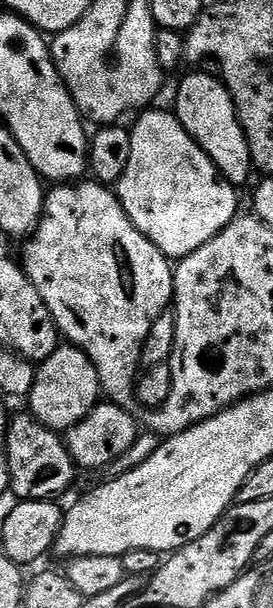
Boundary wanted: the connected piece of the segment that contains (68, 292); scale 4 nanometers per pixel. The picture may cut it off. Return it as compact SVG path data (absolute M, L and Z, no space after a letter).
M77 181L53 186L44 196L44 211L40 214L40 224L37 225L36 230L32 232L25 243L28 244L24 247L24 259L22 258L24 274L28 276L28 280L34 285L34 289L38 289L46 309L50 309L52 320L56 322L57 331L71 346L84 351L86 357L90 357L90 361L98 369L98 381L103 398L109 403L126 409L130 414L139 416L142 408L139 401L136 400L136 381L142 370L144 342L146 337L150 337L150 329L154 329L154 321L158 321L158 317L162 317L162 313L169 310L170 304L173 302L173 264L132 224L130 217L122 209L120 198L116 196L115 190L95 181Z

